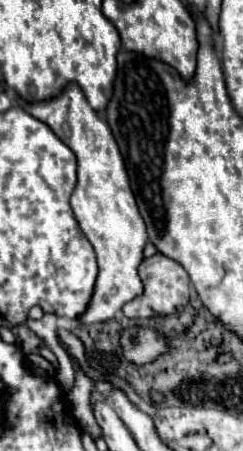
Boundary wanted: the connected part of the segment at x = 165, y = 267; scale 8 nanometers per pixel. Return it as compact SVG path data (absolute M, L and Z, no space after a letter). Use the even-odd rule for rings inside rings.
M157 252L151 258L145 258L139 264L139 278L143 282L143 294L123 306L123 314L127 318L151 318L151 310L153 314L167 316L167 314L173 314L177 308L185 306L189 300L189 290L191 290L189 274L179 262L163 256L161 252Z

